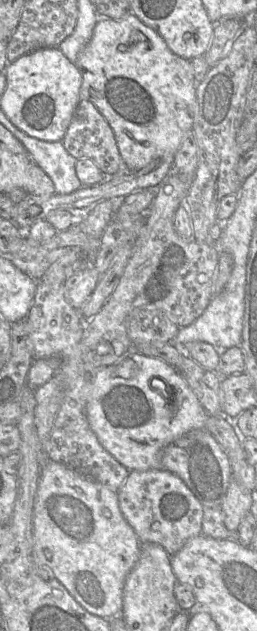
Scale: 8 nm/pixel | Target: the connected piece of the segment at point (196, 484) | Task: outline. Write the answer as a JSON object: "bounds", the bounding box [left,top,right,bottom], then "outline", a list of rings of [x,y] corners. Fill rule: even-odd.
{"bounds":[161,429,232,508],"outline":[[[206,429],[191,430],[168,444],[162,452],[161,465],[186,484],[203,508],[220,508],[232,470],[227,453]]]}

